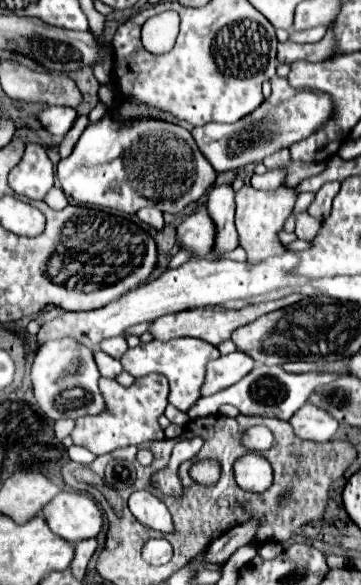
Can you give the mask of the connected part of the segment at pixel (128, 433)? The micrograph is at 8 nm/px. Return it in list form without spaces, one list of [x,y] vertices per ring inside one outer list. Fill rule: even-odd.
[[[147,374],[137,378],[129,388],[117,384],[111,378],[99,378],[99,388],[107,402],[107,412],[89,418],[77,418],[75,428],[71,432],[71,440],[75,446],[83,446],[93,454],[107,454],[123,446],[137,446],[149,440],[163,440],[163,428],[157,418],[163,414],[167,406],[169,384],[163,374]]]

